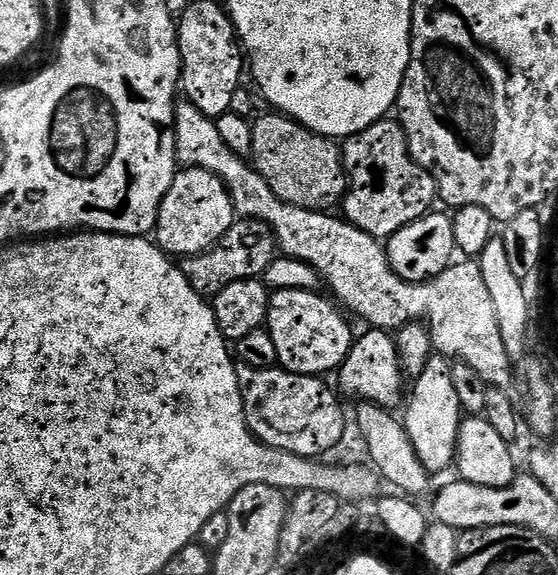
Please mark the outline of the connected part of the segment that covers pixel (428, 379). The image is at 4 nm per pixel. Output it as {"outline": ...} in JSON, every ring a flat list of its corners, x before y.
{"outline":[[433,355,430,363,426,363,426,371,422,371,422,375,415,378,413,385,416,386,413,389,411,386,410,396,406,401,408,410,404,415,402,414,402,422,418,459,422,461,430,474,437,475,443,469,453,468,462,420,460,400,458,391,454,391,452,365,449,358,444,355]]}

